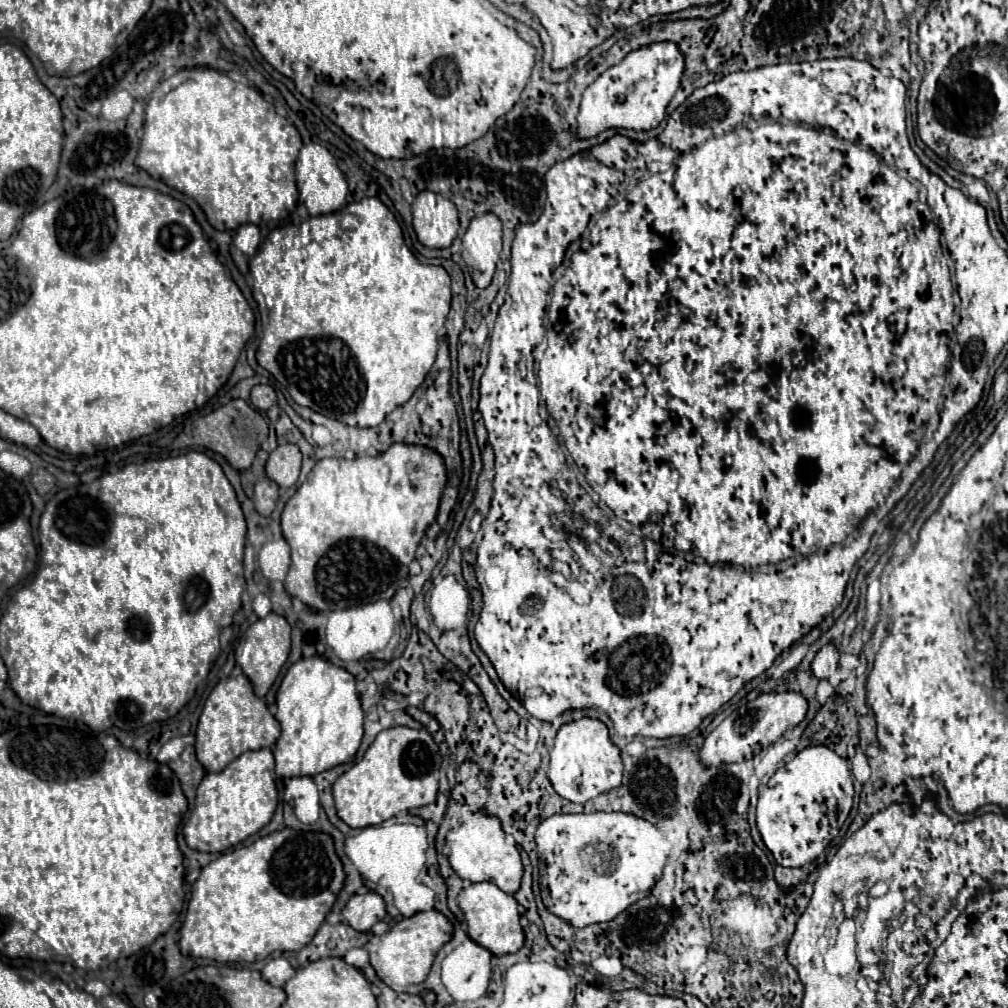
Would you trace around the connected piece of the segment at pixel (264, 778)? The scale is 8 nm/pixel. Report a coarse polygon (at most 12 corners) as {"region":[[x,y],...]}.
{"region":[[270,748],[206,774],[182,832],[224,852],[278,804]]}

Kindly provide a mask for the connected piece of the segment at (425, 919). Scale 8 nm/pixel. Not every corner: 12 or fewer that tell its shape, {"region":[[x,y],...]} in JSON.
{"region":[[438,910],[382,934],[378,976],[390,988],[422,984],[452,938]]}

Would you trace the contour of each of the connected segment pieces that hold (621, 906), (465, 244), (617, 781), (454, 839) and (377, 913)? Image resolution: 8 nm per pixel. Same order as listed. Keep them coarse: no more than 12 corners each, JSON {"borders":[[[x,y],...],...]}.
{"borders":[[[624,812],[536,830],[544,906],[574,928],[650,894],[664,848]],[[474,218],[462,258],[478,288],[492,284],[502,244],[500,220]],[[594,718],[564,724],[548,778],[584,804],[622,784],[618,746]],[[484,808],[446,834],[452,870],[514,894],[522,860]],[[376,892],[354,894],[342,908],[344,922],[368,932],[384,916]]]}

